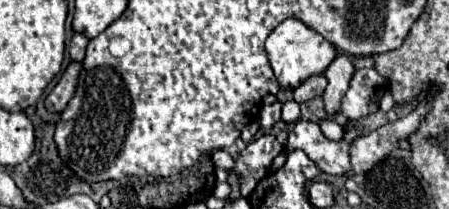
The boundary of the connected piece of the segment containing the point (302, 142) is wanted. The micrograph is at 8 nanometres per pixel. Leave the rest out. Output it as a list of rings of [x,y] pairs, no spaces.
[[[297,120],[295,128],[289,133],[286,150],[280,153],[272,162],[272,172],[282,168],[287,154],[299,149],[303,150],[323,172],[327,174],[347,174],[351,172],[349,164],[349,146],[361,136],[361,126],[345,126],[343,138],[339,142],[327,140],[315,122]]]

